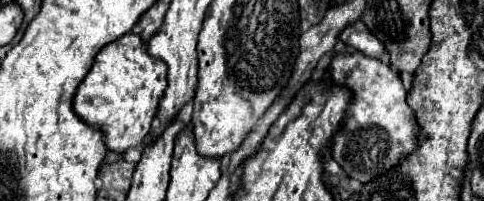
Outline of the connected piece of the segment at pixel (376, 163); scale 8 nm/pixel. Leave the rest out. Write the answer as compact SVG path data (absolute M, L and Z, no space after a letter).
M363 21L349 25L339 37L345 45L355 47L357 51L353 55L335 55L329 71L337 85L347 85L355 95L339 133L335 133L331 157L351 179L369 183L389 169L397 167L403 157L411 155L417 149L419 125L415 121L413 109L407 105L407 91L399 75L387 63L379 61L387 53L387 47L367 29Z

